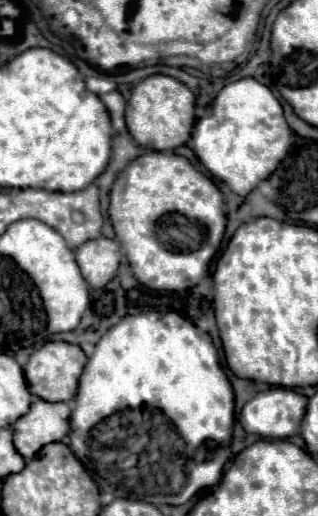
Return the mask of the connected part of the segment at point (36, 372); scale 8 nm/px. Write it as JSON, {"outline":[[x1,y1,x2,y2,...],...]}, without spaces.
{"outline":[[49,341,31,355,25,367,29,391,45,401,71,401,77,393,79,375,83,373,85,363,87,363,87,355,79,345,65,343,65,341]]}

